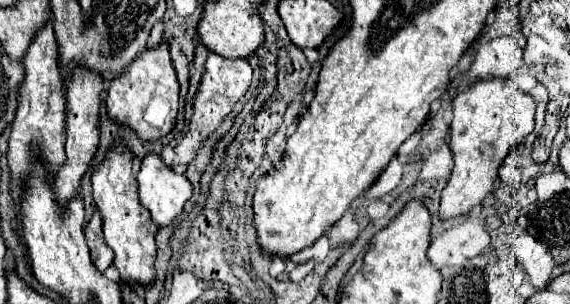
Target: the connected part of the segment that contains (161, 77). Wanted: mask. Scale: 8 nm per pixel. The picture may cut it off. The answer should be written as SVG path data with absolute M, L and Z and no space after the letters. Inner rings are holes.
M159 42L155 48L145 48L125 68L125 72L115 76L109 84L109 116L117 122L127 122L143 140L159 140L173 130L177 118L177 104L179 82L169 58L167 42Z

